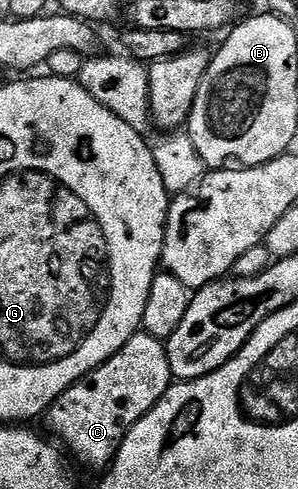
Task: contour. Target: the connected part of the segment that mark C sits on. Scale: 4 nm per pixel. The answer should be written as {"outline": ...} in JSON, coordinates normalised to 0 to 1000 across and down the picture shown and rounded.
{"outline":[[[466,681],[443,687],[430,706],[416,706],[416,714],[403,714],[372,734],[349,738],[349,746],[336,746],[319,759],[295,761],[265,783],[238,787],[185,820],[161,843],[168,873],[198,890],[191,896],[252,941],[262,937],[289,955],[366,957],[416,894],[530,826],[537,812],[550,812],[581,775],[584,765],[564,738],[554,699],[507,685]]]}

